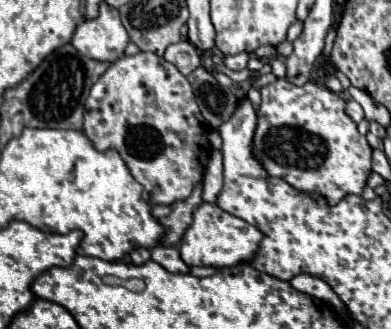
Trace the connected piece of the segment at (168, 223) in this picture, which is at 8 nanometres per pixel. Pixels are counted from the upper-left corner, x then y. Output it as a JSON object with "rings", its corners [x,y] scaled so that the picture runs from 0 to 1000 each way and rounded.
{"rings":[[[506,559],[496,571],[496,584],[486,590],[481,608],[450,614],[440,626],[389,626],[389,657],[399,663],[399,675],[409,675],[419,687],[419,717],[409,729],[414,748],[450,748],[465,723],[465,711],[476,705],[476,693],[486,687],[491,669],[491,644],[496,632],[517,620],[517,559]]]}

